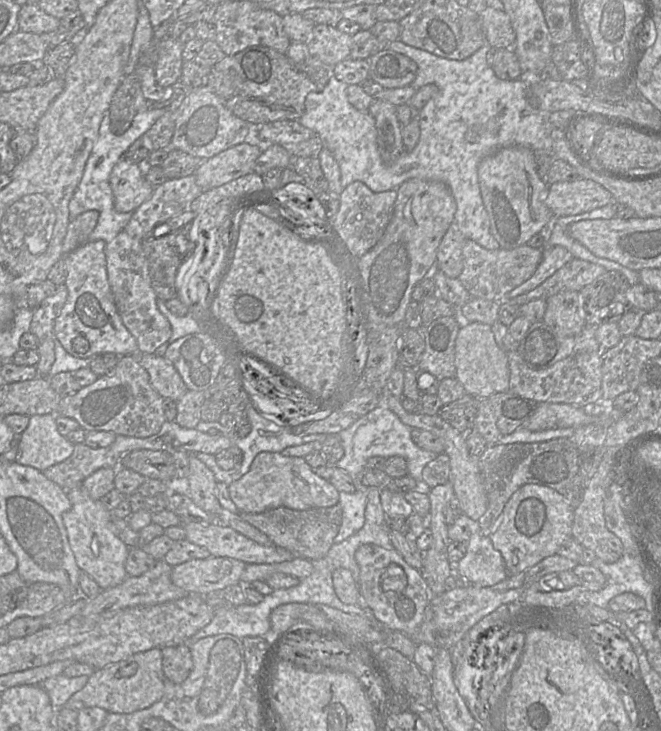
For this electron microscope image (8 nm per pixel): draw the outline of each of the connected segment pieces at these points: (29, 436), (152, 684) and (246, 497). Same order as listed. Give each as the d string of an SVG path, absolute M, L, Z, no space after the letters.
M54 414L31 416L27 428L17 439L16 462L24 466L31 466L41 472L66 460L74 451L74 444L58 432Z
M152 648L136 653L126 660L96 669L89 676L86 685L69 698L64 707L76 710L100 707L108 712L129 714L159 701L164 694L164 682L162 649Z
M260 452L248 472L229 485L229 494L239 513L262 513L277 507L326 508L338 504L340 499L340 492L315 473L304 458L287 457L279 452Z

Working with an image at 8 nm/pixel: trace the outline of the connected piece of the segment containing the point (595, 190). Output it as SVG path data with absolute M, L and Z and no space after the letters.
M579 178L548 185L545 203L556 219L589 212L612 201L611 193L600 184Z

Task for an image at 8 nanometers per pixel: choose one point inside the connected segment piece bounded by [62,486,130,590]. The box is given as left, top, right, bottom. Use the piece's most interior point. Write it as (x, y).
(98, 551)

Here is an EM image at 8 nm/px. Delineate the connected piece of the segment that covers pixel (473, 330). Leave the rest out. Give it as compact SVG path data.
M479 322L462 323L455 341L455 378L466 394L478 399L509 390L510 371L507 353L496 343L491 326Z

